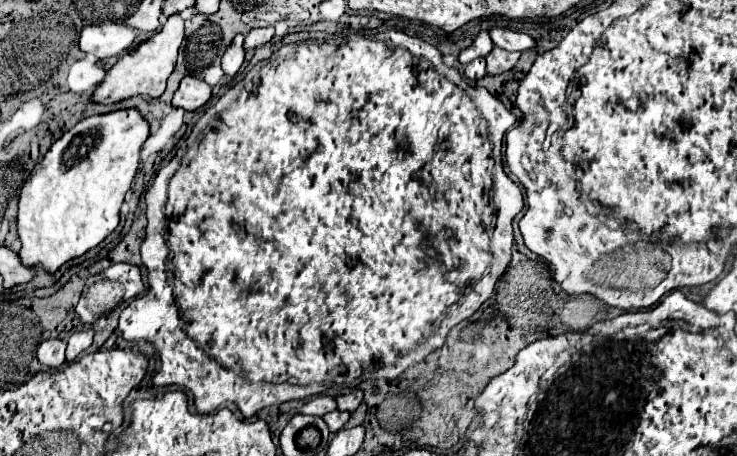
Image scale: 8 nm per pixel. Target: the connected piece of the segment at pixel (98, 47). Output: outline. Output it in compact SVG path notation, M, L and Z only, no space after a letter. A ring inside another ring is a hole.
M106 22L84 26L80 32L80 48L86 54L94 54L98 60L116 56L132 46L136 30L124 26L124 22Z

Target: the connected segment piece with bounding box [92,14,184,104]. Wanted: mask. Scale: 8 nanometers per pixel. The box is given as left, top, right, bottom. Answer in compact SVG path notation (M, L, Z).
M172 14L162 30L158 30L152 38L142 42L140 46L128 50L118 58L118 62L106 72L102 84L96 88L92 100L100 104L112 104L124 98L132 98L136 94L148 94L148 96L160 96L166 88L166 80L174 70L178 48L184 40L184 18L180 14Z

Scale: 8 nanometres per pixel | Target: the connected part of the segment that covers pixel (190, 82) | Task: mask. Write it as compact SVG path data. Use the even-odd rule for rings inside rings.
M184 76L180 82L180 88L176 90L176 94L172 98L172 106L192 112L192 110L198 110L200 106L204 106L210 100L210 94L212 94L212 88L204 80Z

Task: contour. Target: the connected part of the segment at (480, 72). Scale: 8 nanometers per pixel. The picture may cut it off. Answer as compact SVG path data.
M476 58L474 62L470 62L470 64L464 68L464 76L466 76L468 80L472 80L472 82L484 78L484 76L486 76L486 62L484 62L484 58Z

